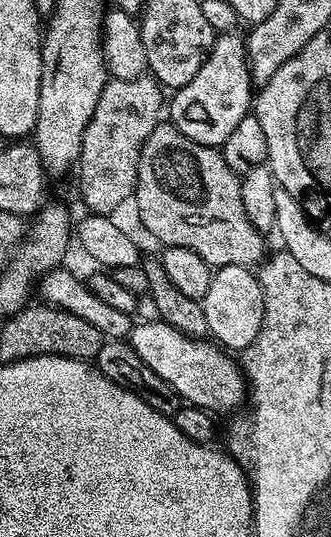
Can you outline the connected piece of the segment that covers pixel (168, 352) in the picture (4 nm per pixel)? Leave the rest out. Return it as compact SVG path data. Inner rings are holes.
M140 320L133 325L130 344L134 352L138 352L138 356L142 356L142 360L146 360L146 364L150 364L150 368L154 368L154 372L158 372L158 376L162 376L162 380L166 380L166 384L170 384L187 405L197 406L216 416L227 410L239 411L245 405L246 379L240 363L215 341L191 338L161 320Z

